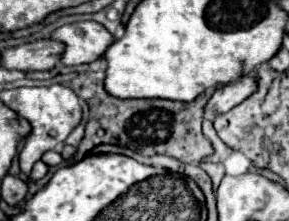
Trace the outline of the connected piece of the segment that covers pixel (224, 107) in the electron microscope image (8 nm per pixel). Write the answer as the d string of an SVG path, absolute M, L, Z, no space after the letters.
M249 74L245 76L243 80L235 82L235 86L227 84L227 86L221 86L213 92L213 96L209 98L207 106L205 106L205 112L207 110L215 110L217 114L225 114L229 112L231 108L235 108L237 104L241 104L247 96L251 96L253 92L257 90L257 82L255 82L255 76Z

